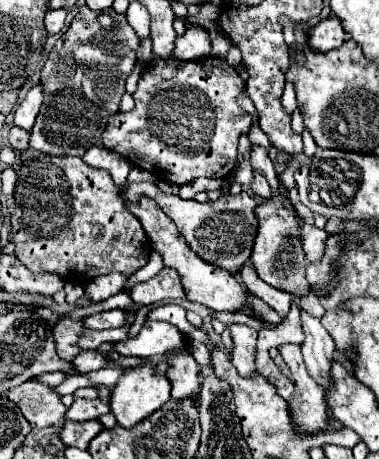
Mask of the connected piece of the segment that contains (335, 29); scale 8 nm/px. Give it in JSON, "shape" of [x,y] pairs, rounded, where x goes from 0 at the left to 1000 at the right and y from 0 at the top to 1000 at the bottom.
{"shape":[[[863,39],[847,44],[836,57],[821,61],[815,74],[815,105],[826,113],[868,113],[910,92],[910,65],[894,48],[894,39]]]}

